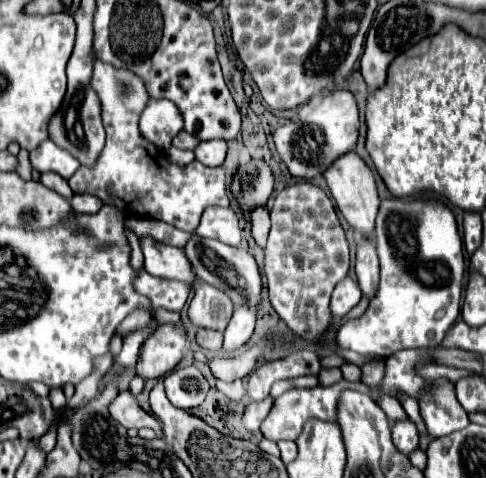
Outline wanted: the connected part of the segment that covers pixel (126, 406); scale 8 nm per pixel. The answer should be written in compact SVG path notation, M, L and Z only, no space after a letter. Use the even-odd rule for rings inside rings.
M123 391L123 393L117 395L117 399L109 405L109 411L111 411L111 415L113 415L123 427L127 427L127 429L129 429L129 427L135 427L135 429L151 427L151 429L157 433L157 437L163 437L159 419L155 419L155 417L149 415L149 413L145 413L145 411L139 407L139 403L137 403L127 391Z

